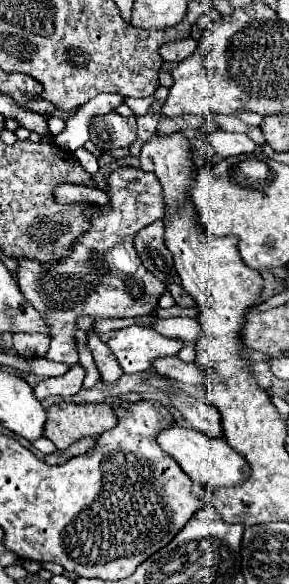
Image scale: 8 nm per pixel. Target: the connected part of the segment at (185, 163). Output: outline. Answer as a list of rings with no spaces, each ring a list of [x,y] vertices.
[[[171,133],[171,135],[153,135],[141,149],[141,169],[151,171],[157,175],[159,183],[163,185],[163,197],[165,205],[169,209],[177,209],[177,205],[183,203],[187,185],[193,179],[193,161],[191,161],[191,143],[183,133]]]

